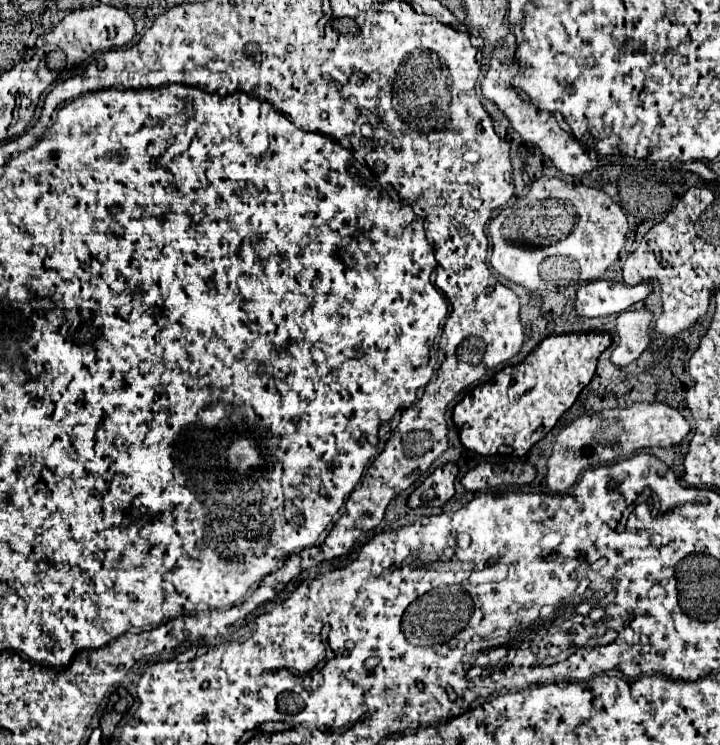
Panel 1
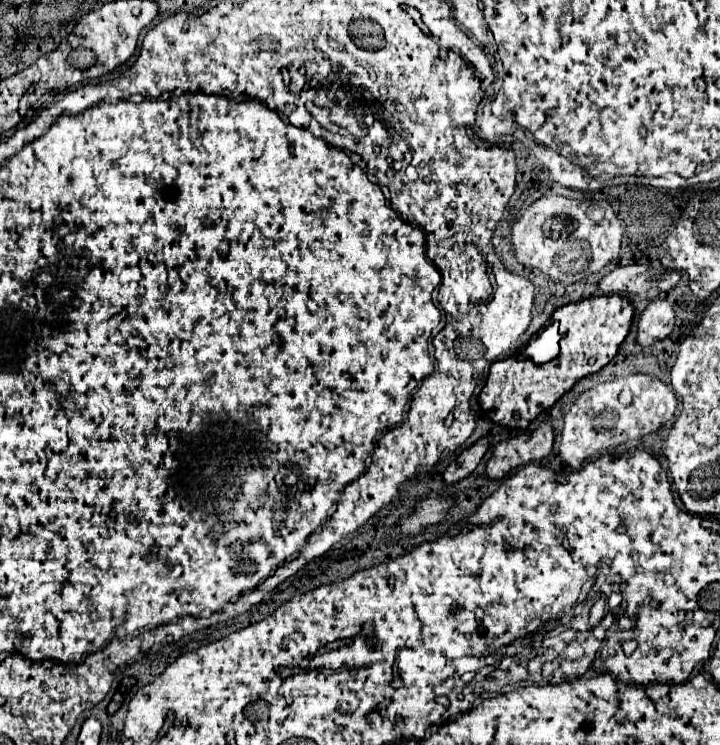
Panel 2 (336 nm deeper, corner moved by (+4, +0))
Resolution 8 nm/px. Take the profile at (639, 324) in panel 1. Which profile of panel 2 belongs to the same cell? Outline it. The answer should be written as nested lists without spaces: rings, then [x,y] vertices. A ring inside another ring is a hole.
[[[656,298],[648,308],[644,310],[640,324],[638,324],[638,344],[650,346],[658,340],[664,340],[676,326],[674,308],[666,302]]]

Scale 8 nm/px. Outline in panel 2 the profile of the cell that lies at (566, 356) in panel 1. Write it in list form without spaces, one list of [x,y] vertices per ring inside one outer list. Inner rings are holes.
[[[598,296],[598,298],[586,298],[586,300],[580,300],[574,304],[566,304],[566,306],[558,308],[554,316],[560,322],[560,330],[567,330],[566,336],[562,336],[560,341],[558,358],[554,358],[546,364],[536,364],[530,358],[520,360],[520,358],[510,356],[506,360],[496,360],[496,364],[490,366],[488,380],[480,394],[480,406],[484,412],[490,414],[492,422],[496,422],[500,426],[508,426],[508,428],[528,428],[528,424],[542,412],[542,406],[544,406],[544,410],[552,408],[554,402],[558,398],[562,398],[580,378],[604,368],[616,356],[620,344],[624,342],[626,334],[630,332],[634,306],[628,298],[622,298],[622,296]]]

